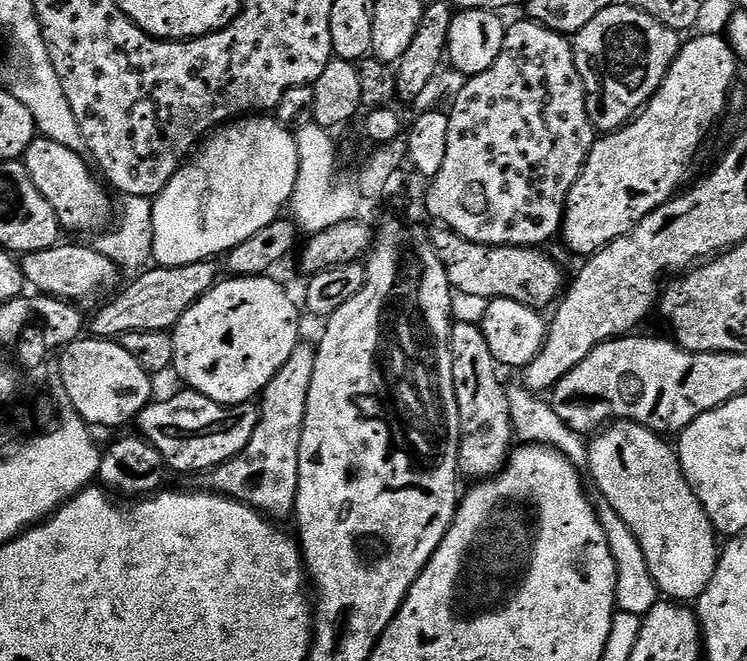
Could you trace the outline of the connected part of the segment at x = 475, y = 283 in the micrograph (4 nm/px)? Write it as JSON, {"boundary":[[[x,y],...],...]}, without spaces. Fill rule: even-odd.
{"boundary":[[[436,231],[440,232],[433,234],[431,247],[446,270],[446,278],[459,295],[461,292],[462,295],[473,296],[481,302],[510,298],[537,310],[544,310],[547,304],[555,305],[561,299],[566,288],[566,279],[560,273],[559,266],[539,247],[495,248],[470,242],[456,232]]]}

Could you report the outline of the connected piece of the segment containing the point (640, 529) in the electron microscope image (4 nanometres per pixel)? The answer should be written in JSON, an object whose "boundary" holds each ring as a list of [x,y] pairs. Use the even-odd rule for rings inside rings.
{"boundary":[[[629,420],[615,421],[591,437],[586,467],[592,471],[592,480],[604,495],[603,499],[620,515],[622,522],[630,526],[634,538],[638,538],[638,546],[642,546],[642,554],[646,554],[646,566],[650,566],[650,574],[661,593],[676,602],[694,602],[702,590],[710,586],[710,578],[714,578],[718,533],[682,474],[677,449],[664,440],[667,439],[663,435],[640,424],[631,424]]]}

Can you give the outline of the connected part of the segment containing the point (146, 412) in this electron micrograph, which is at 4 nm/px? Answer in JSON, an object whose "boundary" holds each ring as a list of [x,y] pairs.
{"boundary":[[[183,390],[169,400],[153,399],[134,421],[139,435],[162,454],[165,465],[176,472],[211,473],[218,465],[232,460],[254,438],[254,430],[260,421],[260,409],[255,403],[219,404],[206,398],[201,392]]]}

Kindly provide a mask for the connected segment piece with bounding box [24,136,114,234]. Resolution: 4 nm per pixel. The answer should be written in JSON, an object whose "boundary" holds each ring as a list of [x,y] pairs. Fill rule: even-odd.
{"boundary":[[[38,136],[31,142],[24,155],[27,173],[34,178],[34,186],[38,186],[38,194],[54,206],[54,214],[58,218],[61,229],[68,232],[94,232],[100,234],[109,227],[114,216],[114,202],[96,185],[96,180],[83,156],[74,154],[72,150]]]}

